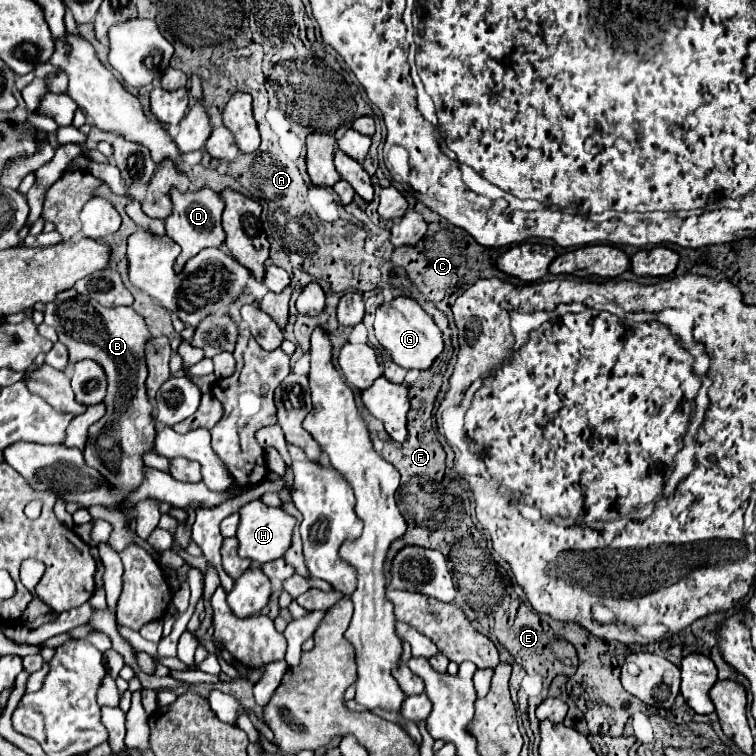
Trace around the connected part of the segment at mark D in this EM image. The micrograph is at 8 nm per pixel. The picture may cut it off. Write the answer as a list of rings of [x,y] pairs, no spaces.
[[[208,186],[194,192],[180,192],[172,188],[172,212],[168,214],[168,218],[164,218],[164,224],[166,224],[166,236],[172,238],[182,248],[182,254],[176,260],[176,270],[180,270],[184,262],[194,254],[198,254],[202,248],[220,246],[224,242],[224,230],[220,224],[222,210],[224,210],[224,202]]]

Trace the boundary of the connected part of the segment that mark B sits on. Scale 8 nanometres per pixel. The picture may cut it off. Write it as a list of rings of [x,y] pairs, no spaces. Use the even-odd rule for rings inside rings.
[[[70,288],[56,294],[56,298],[46,304],[44,322],[56,330],[60,342],[68,348],[70,362],[92,358],[104,368],[108,376],[108,394],[104,398],[108,412],[88,430],[84,462],[90,468],[96,468],[108,480],[108,486],[120,492],[132,492],[132,488],[144,480],[142,458],[152,452],[152,440],[156,440],[152,404],[146,396],[148,370],[144,362],[144,344],[150,338],[150,332],[144,318],[128,306],[104,308],[96,300]],[[98,316],[110,318],[98,322]]]

